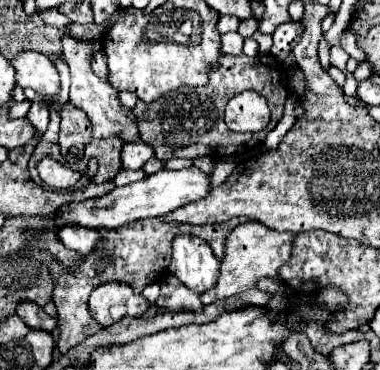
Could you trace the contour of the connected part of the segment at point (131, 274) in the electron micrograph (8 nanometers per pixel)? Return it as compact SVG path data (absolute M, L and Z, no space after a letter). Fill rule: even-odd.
M145 219L145 221L133 221L127 225L121 225L117 229L101 229L101 241L97 247L83 257L81 265L75 265L71 269L65 269L59 261L53 261L49 265L49 273L53 277L55 289L53 289L53 303L57 307L57 349L61 353L67 353L71 347L81 343L83 339L95 335L103 327L91 317L87 299L89 293L107 283L107 281L125 281L125 279L147 279L149 283L161 281L169 273L171 263L171 243L175 235L197 235L201 239L207 239L207 245L213 249L213 255L221 261L225 251L225 239L237 227L239 223L249 219L231 219L227 223L221 223L217 227L189 227L179 223L165 223L159 219Z

